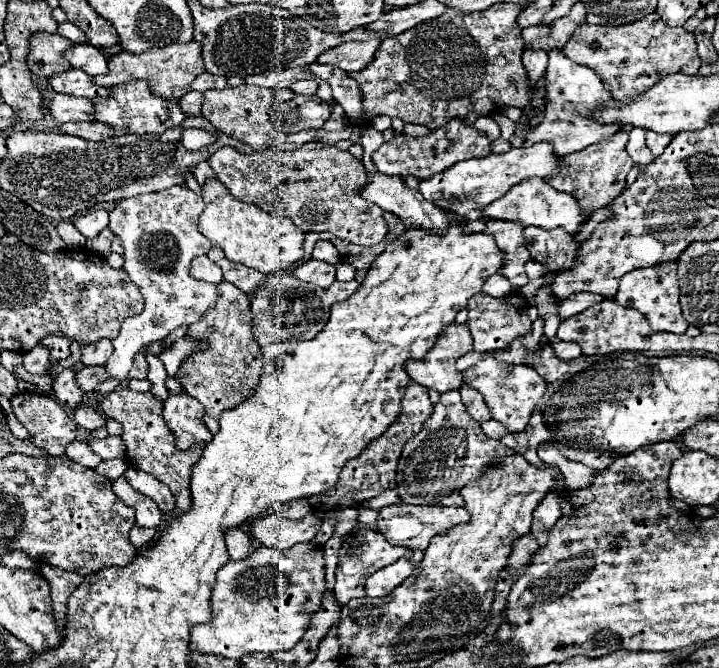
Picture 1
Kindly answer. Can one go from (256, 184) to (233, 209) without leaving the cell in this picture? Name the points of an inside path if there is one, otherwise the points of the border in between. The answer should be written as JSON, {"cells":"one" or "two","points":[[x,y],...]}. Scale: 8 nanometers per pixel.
{"cells":"two","points":[[215,176],[236,199],[257,205],[266,213],[287,217],[294,222],[298,229],[301,229],[306,234]]}

